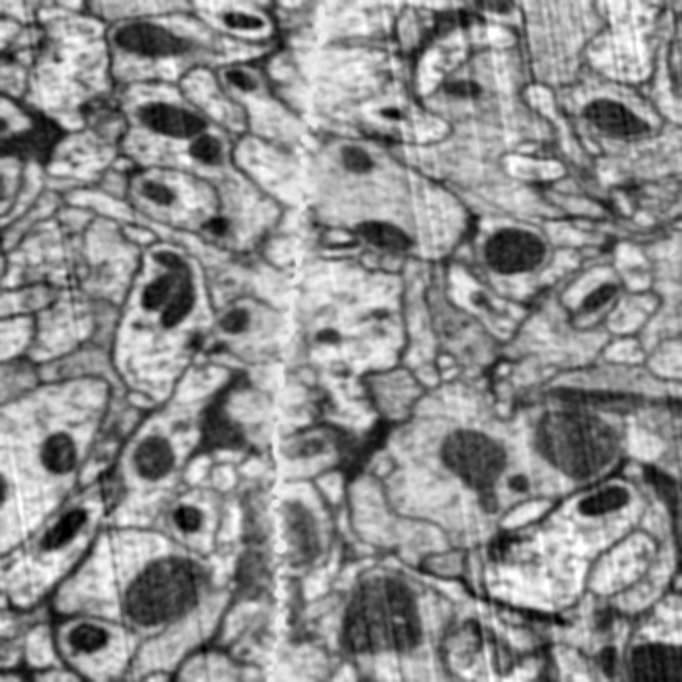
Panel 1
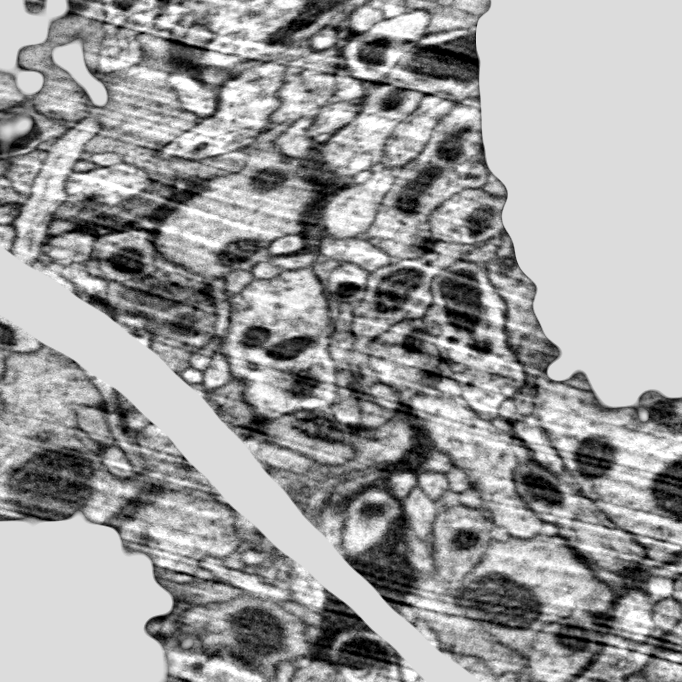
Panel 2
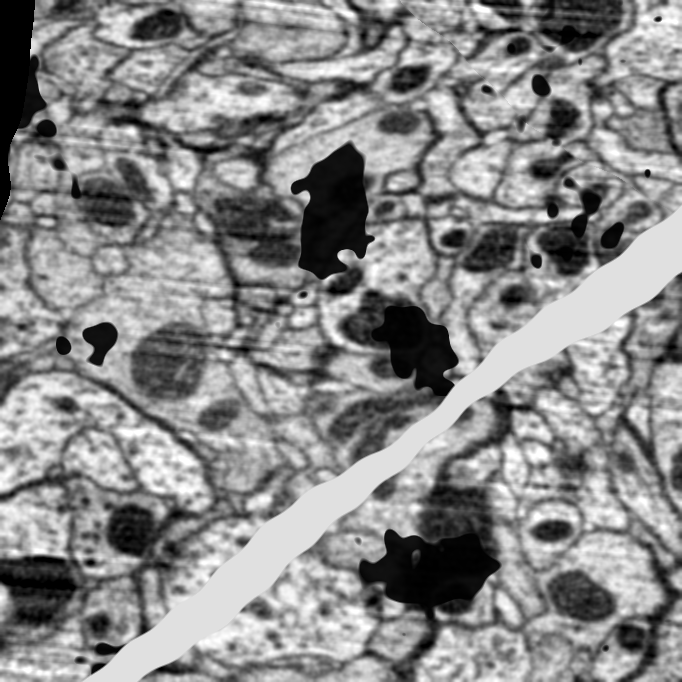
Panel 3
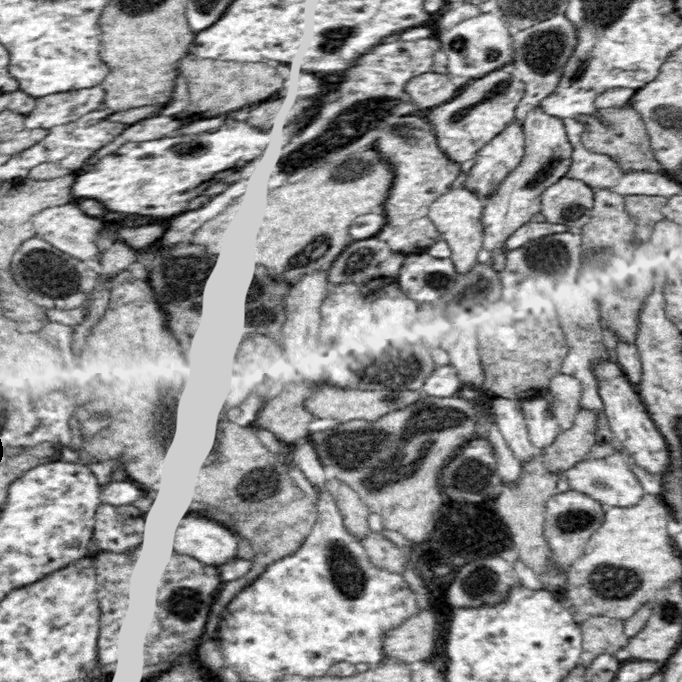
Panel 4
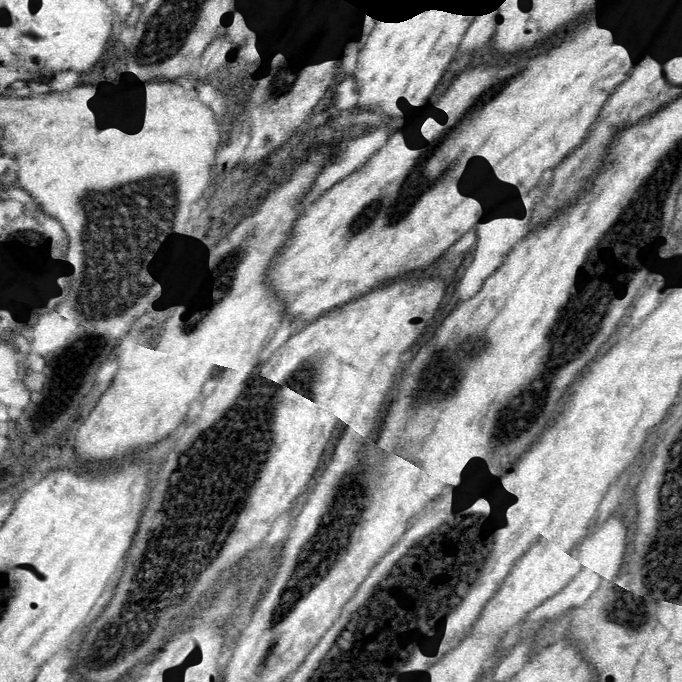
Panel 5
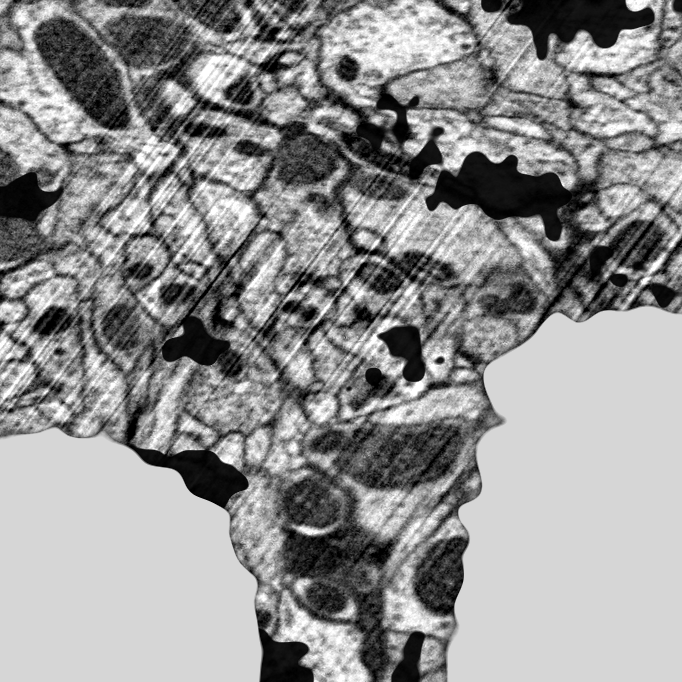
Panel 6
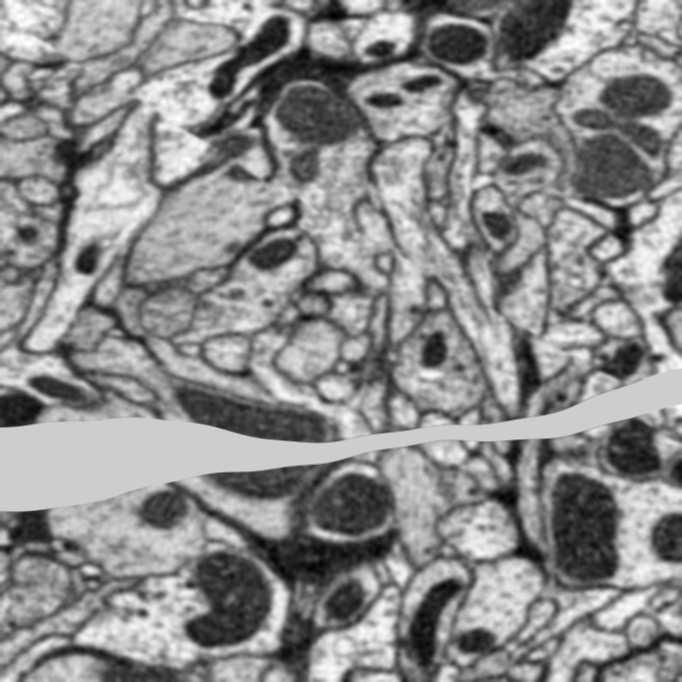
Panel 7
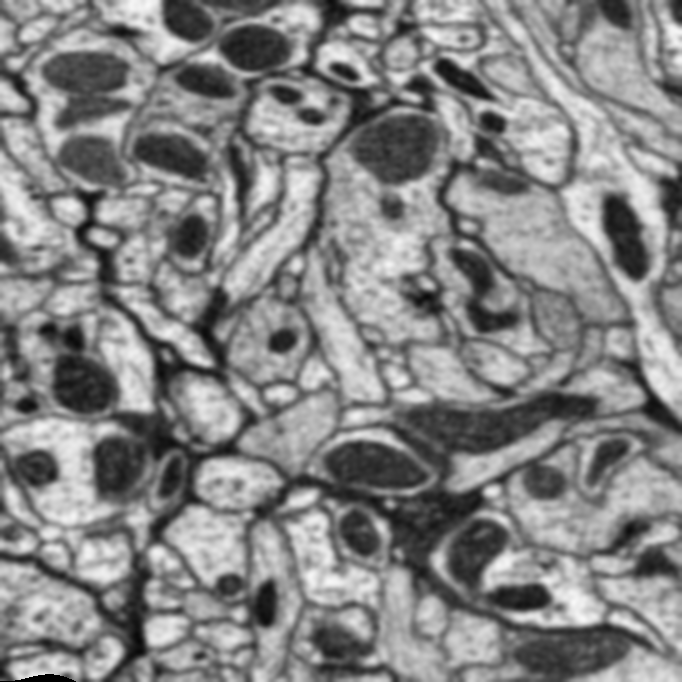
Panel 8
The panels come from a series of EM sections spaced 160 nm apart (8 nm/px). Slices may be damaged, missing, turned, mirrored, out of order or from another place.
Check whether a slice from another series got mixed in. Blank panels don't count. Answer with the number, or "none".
5

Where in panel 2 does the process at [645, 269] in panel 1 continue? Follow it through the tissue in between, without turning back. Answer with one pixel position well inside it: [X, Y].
[49, 191]

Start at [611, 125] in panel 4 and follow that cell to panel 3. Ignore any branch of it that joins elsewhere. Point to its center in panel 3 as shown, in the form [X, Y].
[646, 131]

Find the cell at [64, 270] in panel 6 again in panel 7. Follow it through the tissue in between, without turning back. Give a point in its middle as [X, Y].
[541, 206]

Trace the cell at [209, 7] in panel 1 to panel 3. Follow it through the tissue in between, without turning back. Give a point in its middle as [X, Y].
[502, 3]

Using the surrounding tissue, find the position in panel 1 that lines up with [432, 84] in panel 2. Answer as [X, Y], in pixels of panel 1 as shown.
[201, 73]

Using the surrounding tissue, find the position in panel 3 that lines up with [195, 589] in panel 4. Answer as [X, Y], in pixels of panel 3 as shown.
[142, 514]

